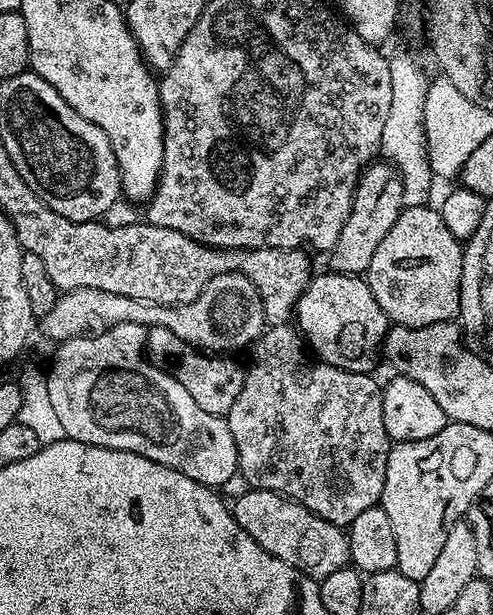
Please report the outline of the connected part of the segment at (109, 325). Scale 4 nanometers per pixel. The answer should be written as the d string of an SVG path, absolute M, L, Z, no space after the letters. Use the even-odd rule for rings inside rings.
M241 272L218 274L194 298L185 304L155 304L146 298L122 298L122 294L106 294L104 290L79 288L57 295L50 314L39 317L39 331L44 331L55 342L75 336L91 336L119 329L121 326L166 326L170 334L178 334L182 342L209 354L240 354L244 347L255 345L266 325L262 300L254 282ZM144 324L144 325L140 325Z

